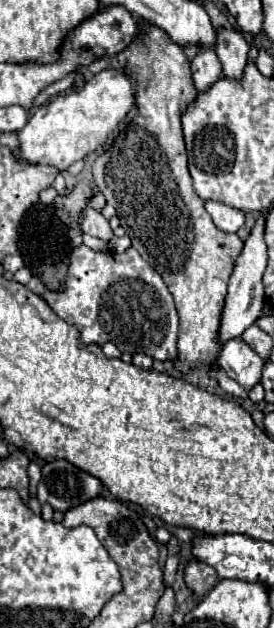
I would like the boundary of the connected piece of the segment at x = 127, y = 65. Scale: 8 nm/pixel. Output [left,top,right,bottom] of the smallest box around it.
[93,20,243,372]

